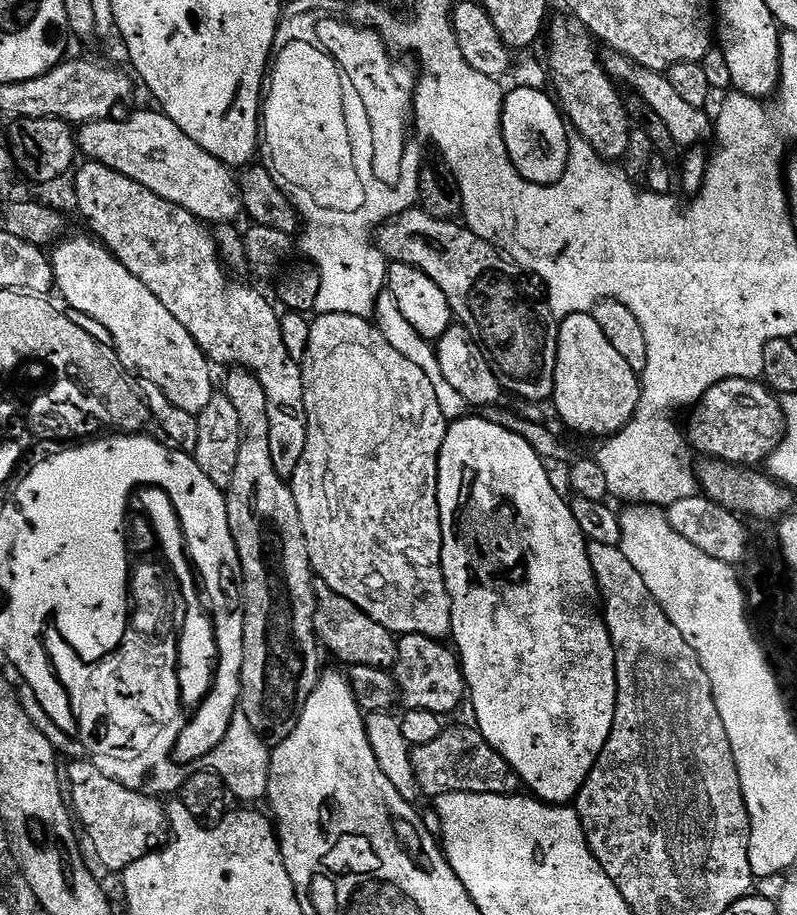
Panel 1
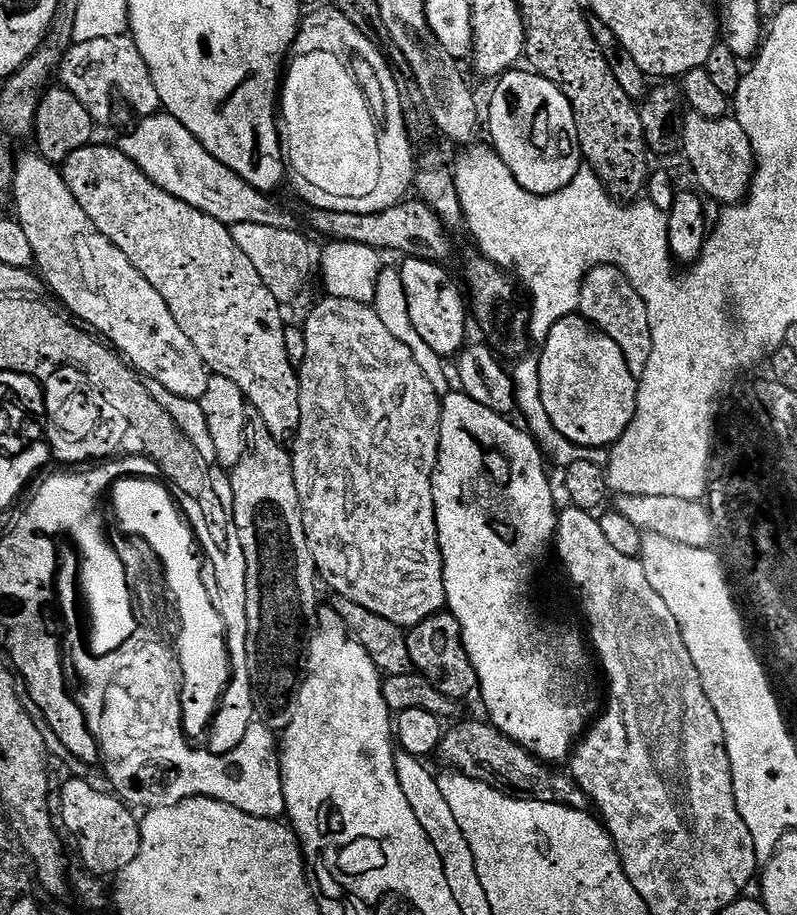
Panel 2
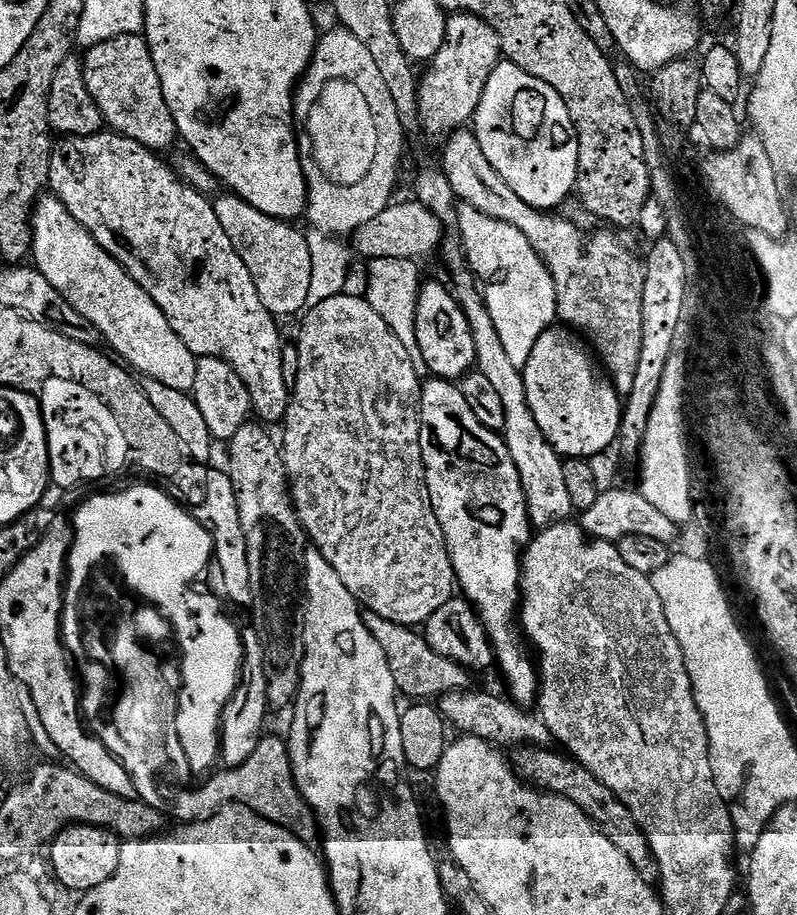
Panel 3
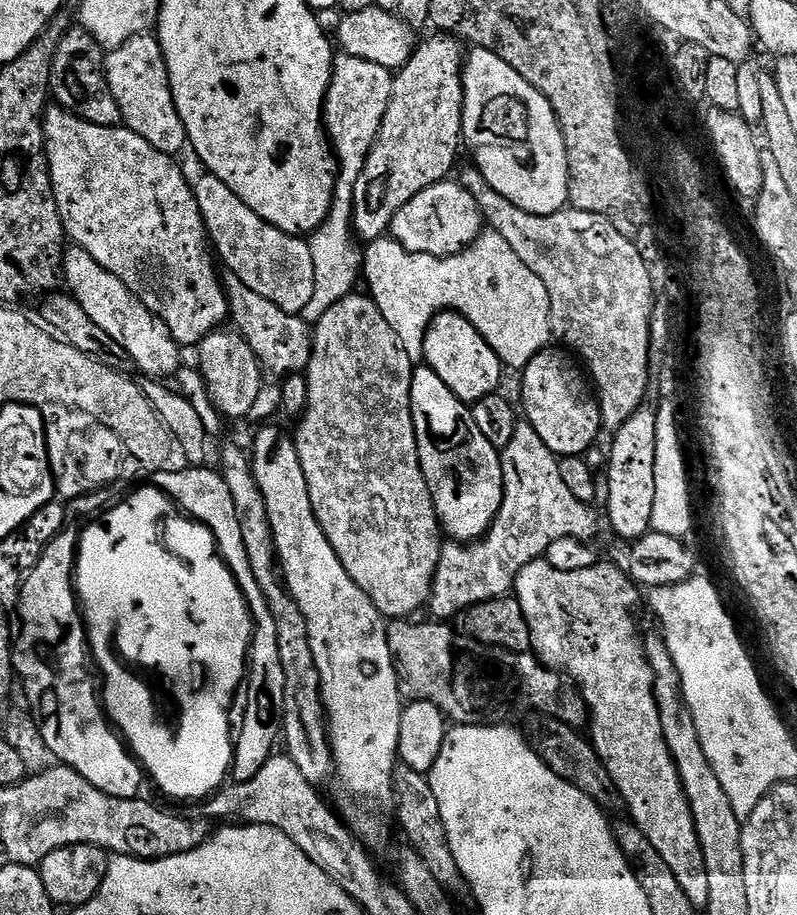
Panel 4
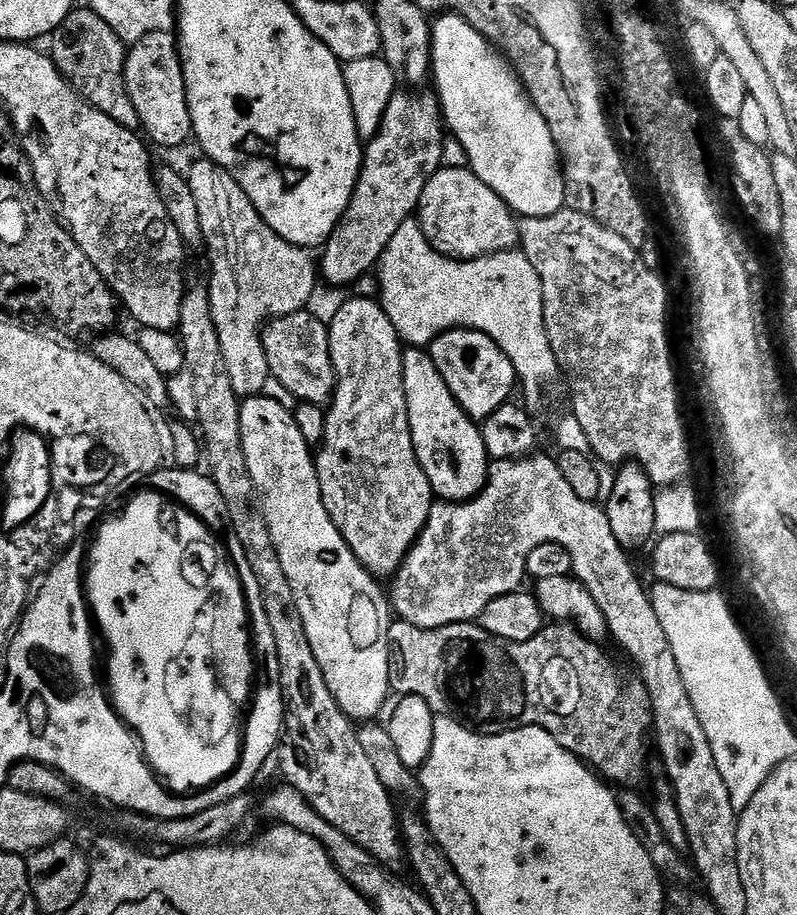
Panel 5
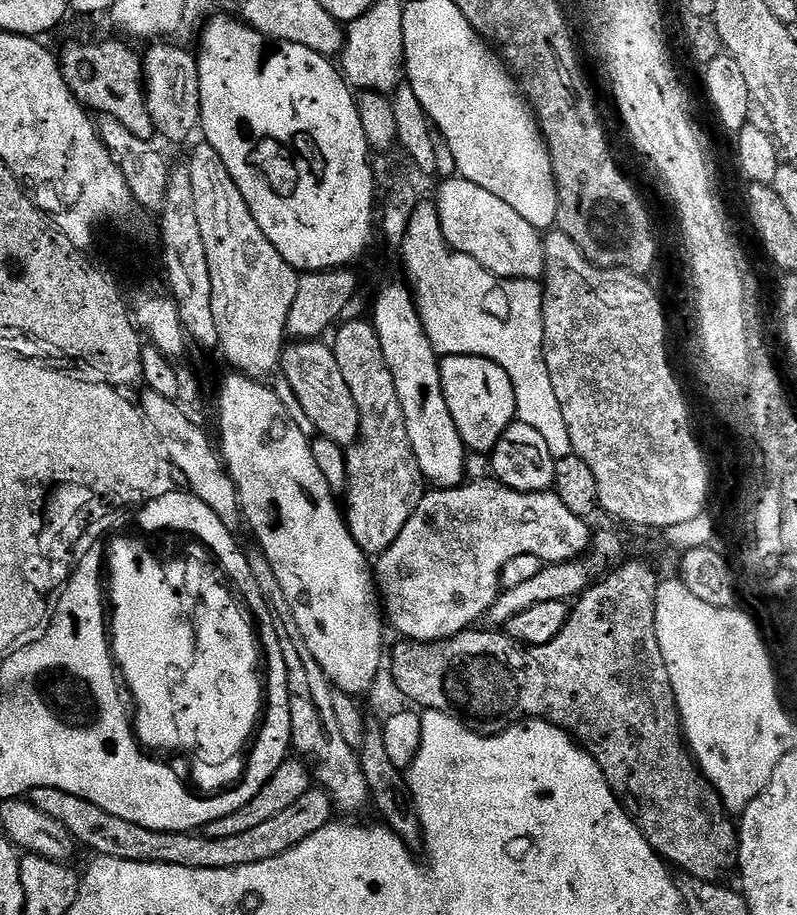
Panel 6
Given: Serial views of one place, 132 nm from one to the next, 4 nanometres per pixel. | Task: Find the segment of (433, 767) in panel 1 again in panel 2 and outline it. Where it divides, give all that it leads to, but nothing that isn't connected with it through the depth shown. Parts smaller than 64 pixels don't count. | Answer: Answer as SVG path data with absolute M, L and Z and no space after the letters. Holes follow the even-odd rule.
M468 720L465 724L456 724L445 731L438 749L441 762L448 764L444 766L503 792L505 796L515 796L530 802L557 804L579 812L589 811L588 796L567 771L556 772L560 770L545 764L518 742L506 738L506 734L499 732L491 722L481 720Z

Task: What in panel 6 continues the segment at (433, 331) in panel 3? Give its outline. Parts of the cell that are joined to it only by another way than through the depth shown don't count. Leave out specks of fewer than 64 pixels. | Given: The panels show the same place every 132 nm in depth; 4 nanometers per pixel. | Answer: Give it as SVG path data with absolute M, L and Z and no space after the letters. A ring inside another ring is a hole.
M446 356L440 360L440 381L446 406L450 406L450 418L454 418L454 426L458 426L458 434L465 449L469 453L491 453L498 438L502 438L504 431L517 419L514 382L510 382L510 374L506 374L506 370L502 370L502 366L498 366L493 360L481 356Z

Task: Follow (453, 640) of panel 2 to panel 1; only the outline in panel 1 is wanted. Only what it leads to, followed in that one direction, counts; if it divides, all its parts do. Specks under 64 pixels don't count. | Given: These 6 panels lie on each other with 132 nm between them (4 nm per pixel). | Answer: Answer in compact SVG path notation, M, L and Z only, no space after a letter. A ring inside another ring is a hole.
M422 634L401 635L396 646L394 675L405 709L430 710L444 718L447 712L454 711L463 700L465 703L464 670L460 666L460 657L447 643Z

